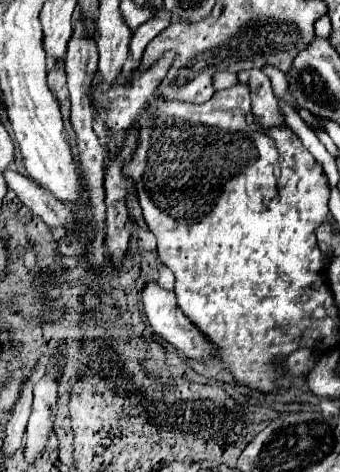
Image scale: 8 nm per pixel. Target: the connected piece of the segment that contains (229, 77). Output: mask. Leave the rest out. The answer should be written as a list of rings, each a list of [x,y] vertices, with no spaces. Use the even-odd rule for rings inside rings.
[[[218,71],[213,77],[213,86],[216,90],[222,90],[234,86],[238,82],[236,75],[228,71]]]

